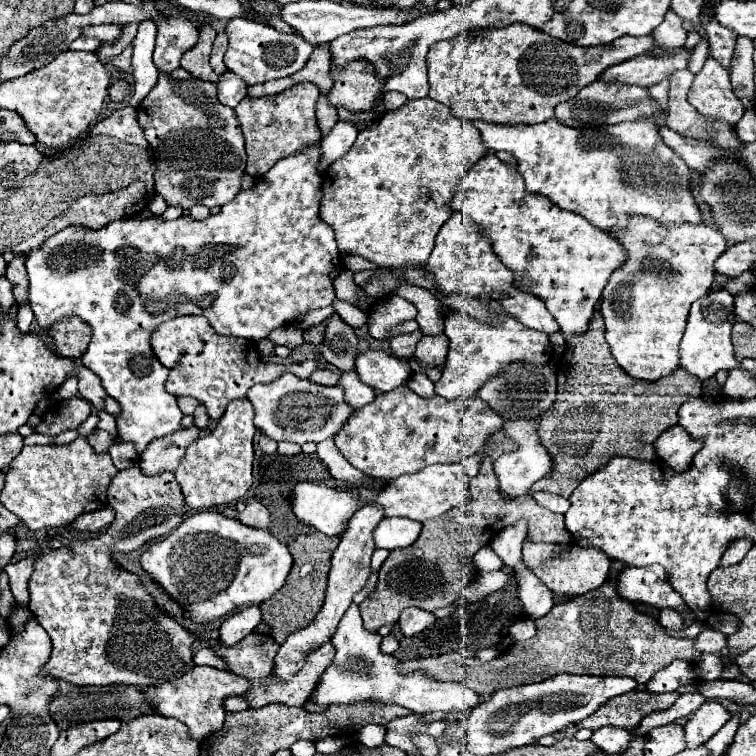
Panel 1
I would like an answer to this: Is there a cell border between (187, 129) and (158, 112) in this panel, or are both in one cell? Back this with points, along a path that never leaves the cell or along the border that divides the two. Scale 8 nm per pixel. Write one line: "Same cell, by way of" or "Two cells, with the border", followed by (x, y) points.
Same cell, by way of (172, 121)

